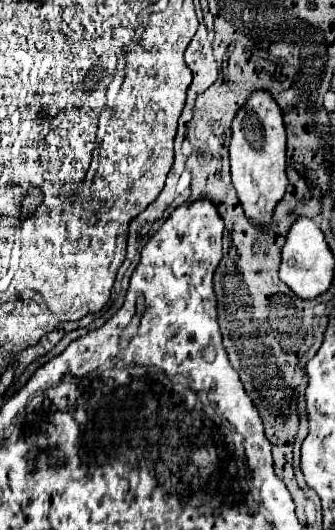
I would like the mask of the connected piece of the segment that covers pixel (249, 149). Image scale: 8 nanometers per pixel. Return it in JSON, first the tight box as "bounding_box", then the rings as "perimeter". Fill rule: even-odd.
{"bounding_box":[230,92,286,228],"perimeter":[[[254,92],[248,104],[236,114],[230,140],[232,184],[248,220],[260,228],[270,228],[276,204],[284,198],[286,176],[286,132],[282,112],[268,92]]]}

